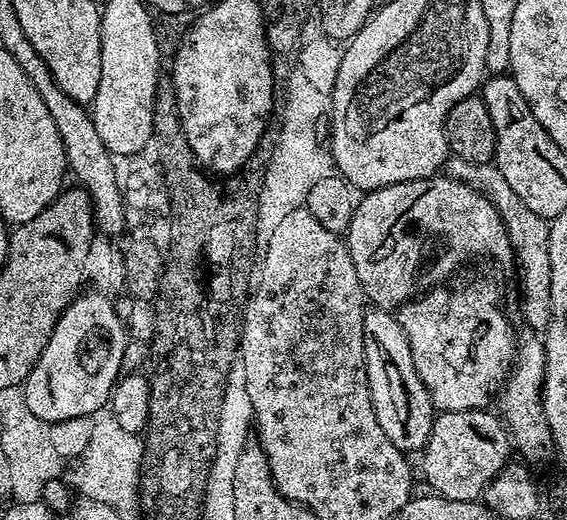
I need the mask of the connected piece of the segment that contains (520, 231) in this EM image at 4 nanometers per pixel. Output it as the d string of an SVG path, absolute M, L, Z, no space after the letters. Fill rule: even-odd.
M459 157L451 158L446 165L447 176L470 185L484 194L496 207L501 221L508 231L509 241L515 258L518 257L522 273L522 313L529 330L543 332L551 319L551 263L549 262L549 222L525 206L524 201L512 190L494 164L468 163Z

